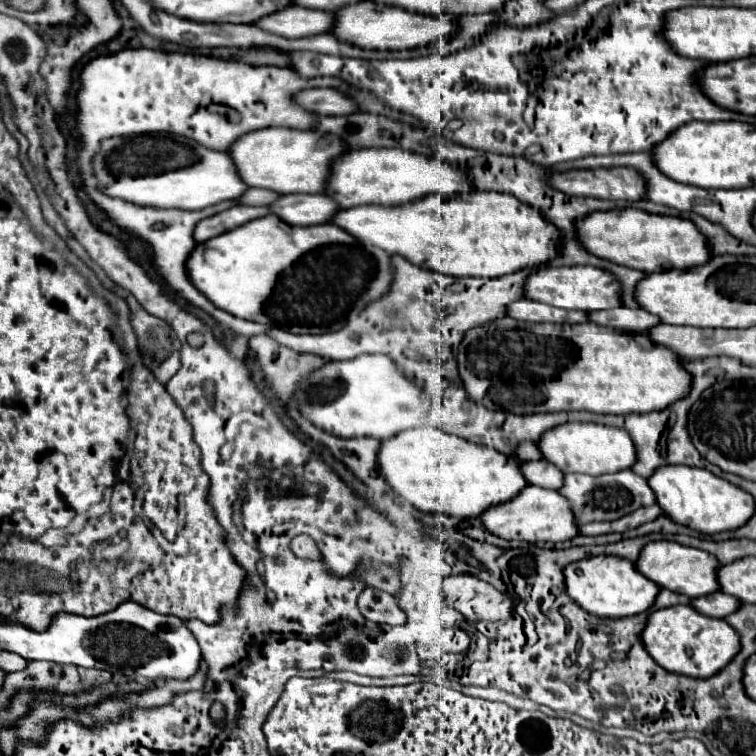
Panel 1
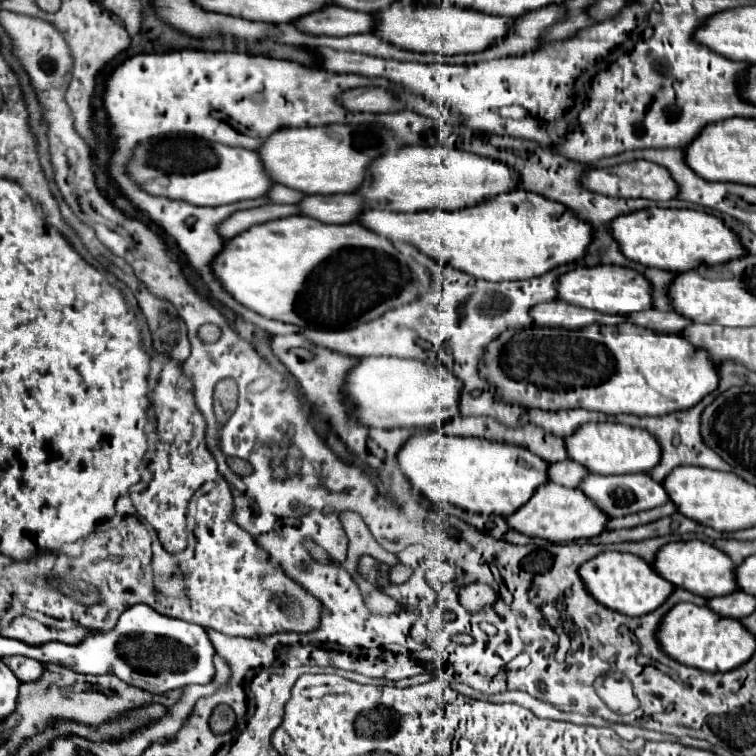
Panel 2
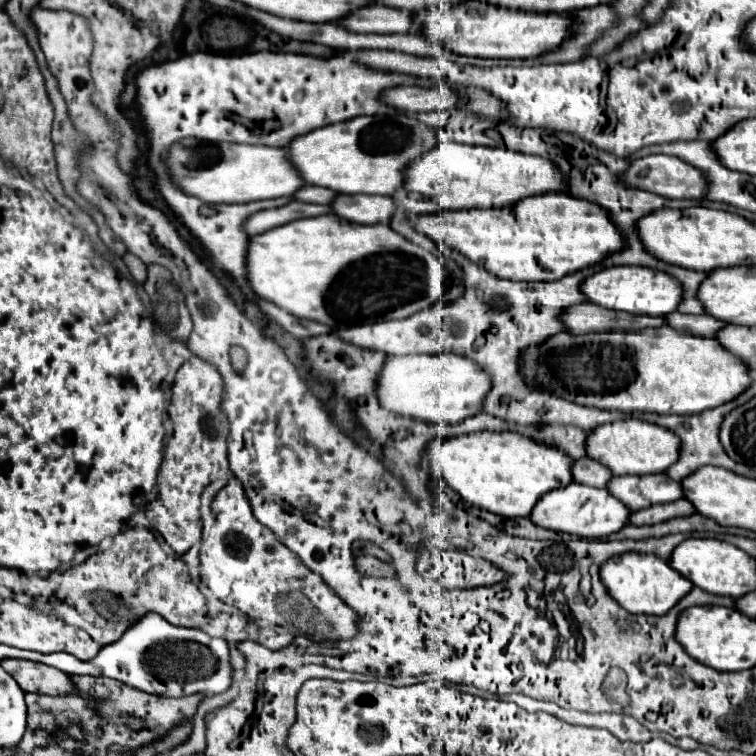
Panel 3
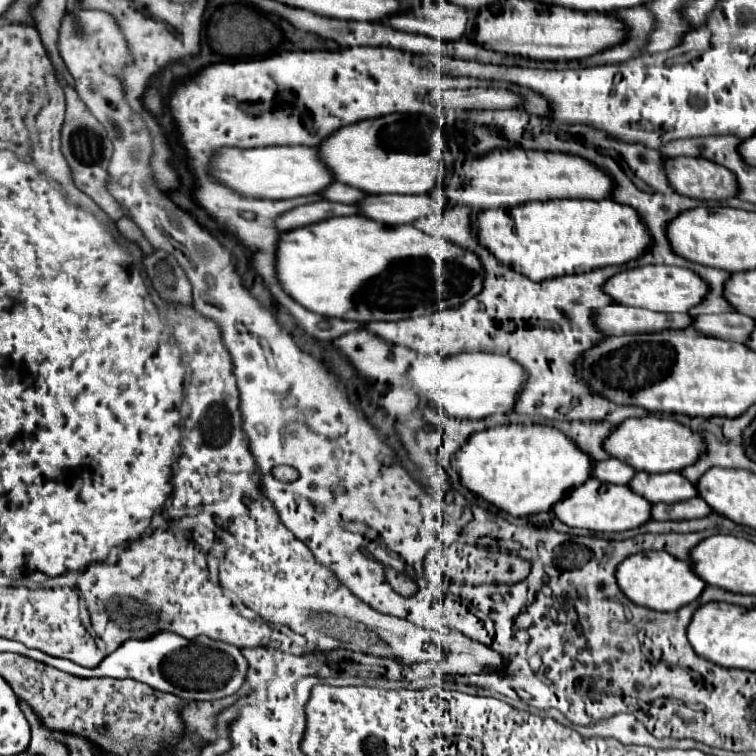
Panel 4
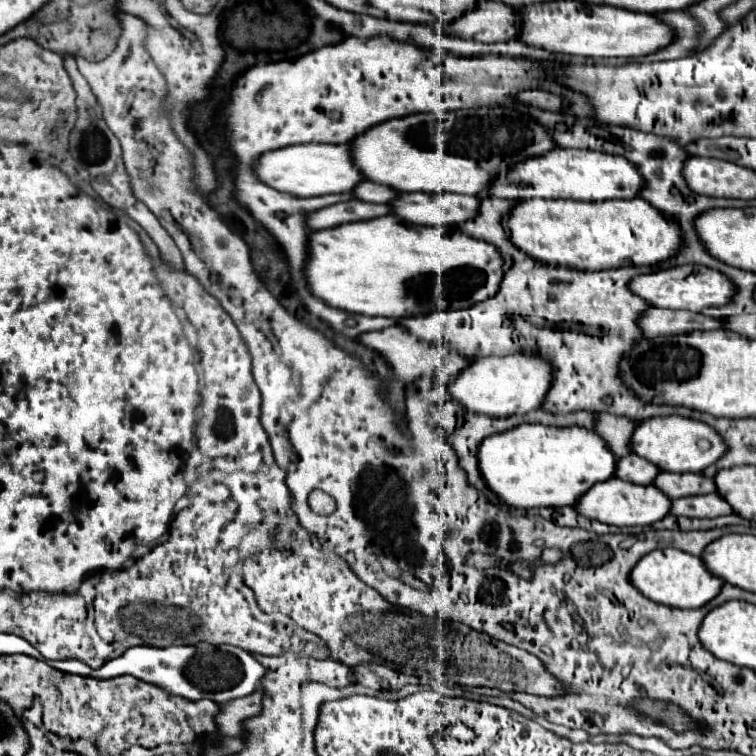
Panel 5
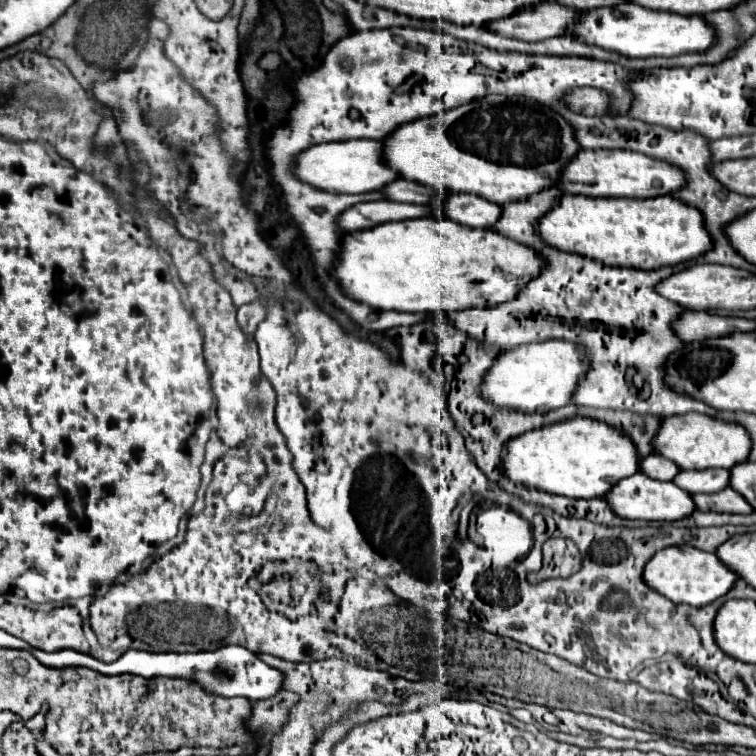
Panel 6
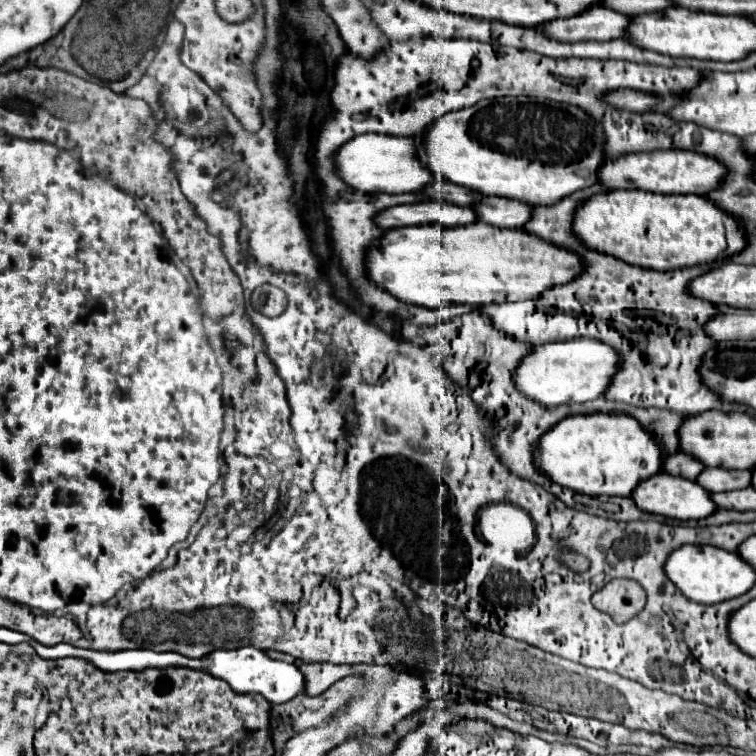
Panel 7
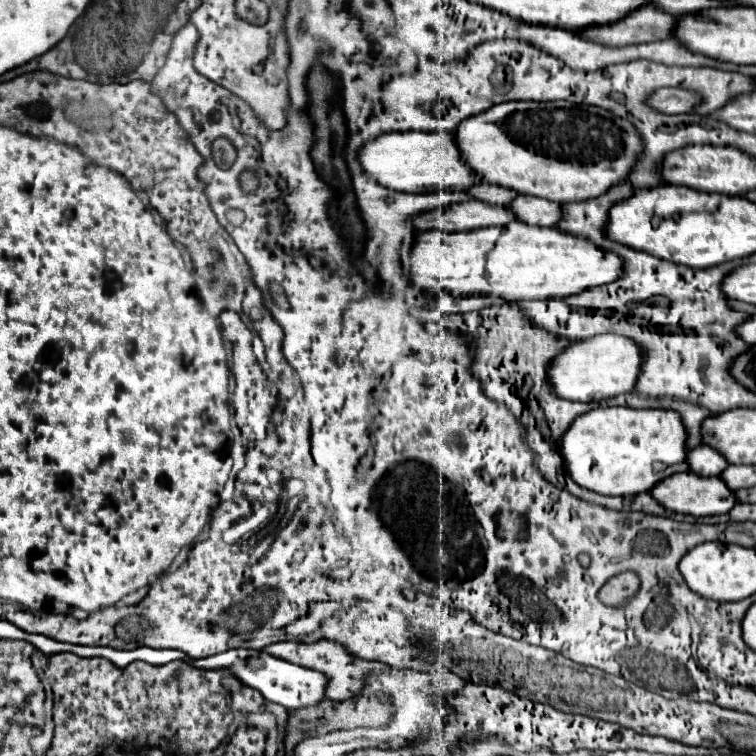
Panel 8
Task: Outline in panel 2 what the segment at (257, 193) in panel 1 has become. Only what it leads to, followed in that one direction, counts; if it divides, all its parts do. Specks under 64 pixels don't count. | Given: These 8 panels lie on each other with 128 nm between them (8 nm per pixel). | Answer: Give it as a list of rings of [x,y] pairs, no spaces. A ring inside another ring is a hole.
[[[276,184],[276,186],[270,188],[270,192],[266,194],[266,198],[268,198],[272,204],[294,204],[294,202],[298,202],[298,198],[304,198],[304,196],[302,196],[302,192],[298,192],[298,190],[290,190],[290,188],[286,188],[286,186]]]

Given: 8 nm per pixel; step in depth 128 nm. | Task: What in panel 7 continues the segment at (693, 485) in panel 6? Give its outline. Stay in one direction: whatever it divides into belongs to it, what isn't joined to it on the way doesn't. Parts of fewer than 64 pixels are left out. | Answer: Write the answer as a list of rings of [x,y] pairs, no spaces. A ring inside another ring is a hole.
[[[702,470],[696,484],[706,486],[708,492],[730,492],[750,486],[750,470]]]

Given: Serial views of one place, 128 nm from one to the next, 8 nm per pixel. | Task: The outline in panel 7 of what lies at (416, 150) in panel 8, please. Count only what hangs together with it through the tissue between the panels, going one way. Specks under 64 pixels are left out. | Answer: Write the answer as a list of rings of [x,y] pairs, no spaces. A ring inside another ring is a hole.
[[[360,134],[350,142],[342,144],[334,152],[334,168],[336,168],[336,176],[344,184],[368,194],[418,192],[426,184],[438,180],[416,158],[416,138],[394,138],[386,134]],[[398,188],[406,188],[406,190],[398,190]]]

